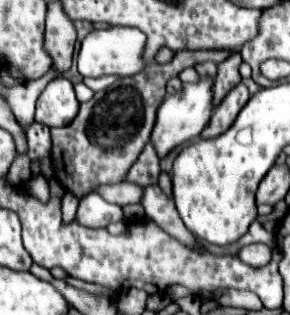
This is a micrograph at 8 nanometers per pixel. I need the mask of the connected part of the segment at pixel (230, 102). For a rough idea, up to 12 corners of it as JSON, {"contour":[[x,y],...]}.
{"contour":[[236,85],[214,109],[202,139],[222,135],[248,103],[248,89]]}

